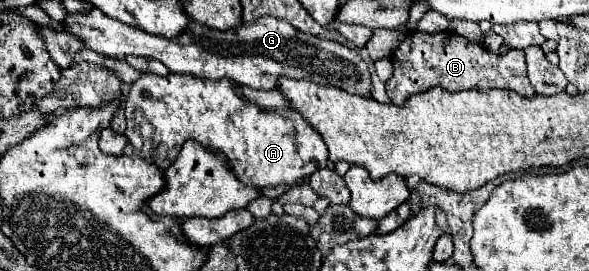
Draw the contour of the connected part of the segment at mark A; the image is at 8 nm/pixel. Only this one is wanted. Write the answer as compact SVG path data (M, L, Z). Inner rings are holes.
M142 73L130 87L126 99L126 137L134 149L160 171L172 165L180 147L188 141L200 141L202 147L222 153L234 175L258 189L296 185L314 171L324 169L328 161L326 143L314 129L298 117L296 111L262 111L246 97L234 81L206 81L192 75L160 77Z

